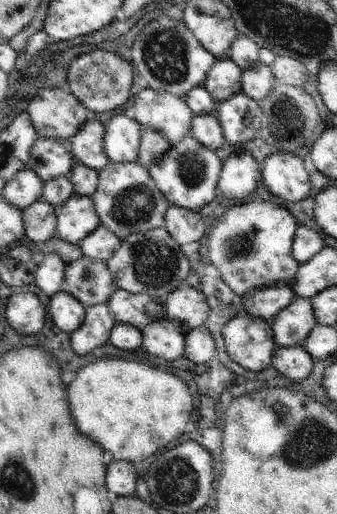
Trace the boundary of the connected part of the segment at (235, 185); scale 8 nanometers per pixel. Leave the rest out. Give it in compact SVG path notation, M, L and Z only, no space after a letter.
M244 148L229 155L221 169L221 180L218 182L220 197L229 200L243 200L262 183L262 172L259 163Z

